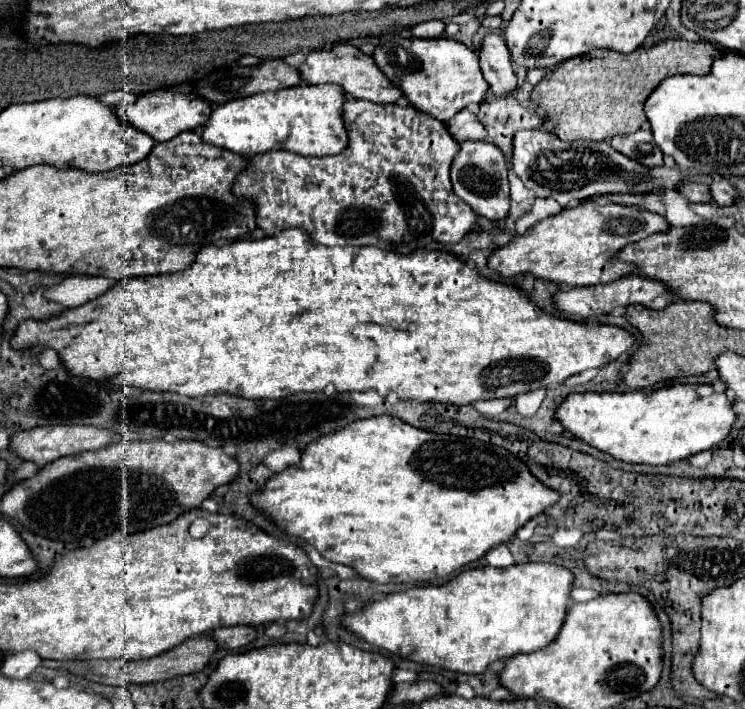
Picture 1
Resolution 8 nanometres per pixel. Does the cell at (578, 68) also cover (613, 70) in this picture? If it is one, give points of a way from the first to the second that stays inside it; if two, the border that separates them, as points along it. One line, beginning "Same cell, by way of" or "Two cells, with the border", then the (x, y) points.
Same cell, by way of (593, 75)

